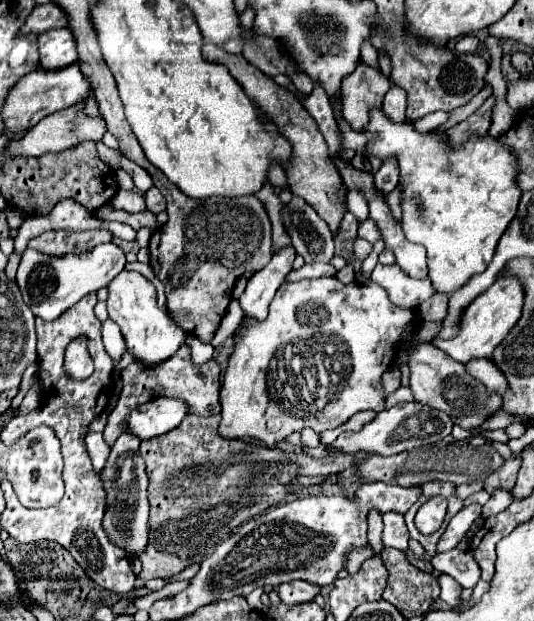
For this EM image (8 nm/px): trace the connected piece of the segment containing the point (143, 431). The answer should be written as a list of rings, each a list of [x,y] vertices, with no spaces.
[[[156,397],[136,407],[136,411],[130,411],[128,419],[124,421],[124,431],[146,441],[178,427],[186,413],[188,405],[182,399]]]

